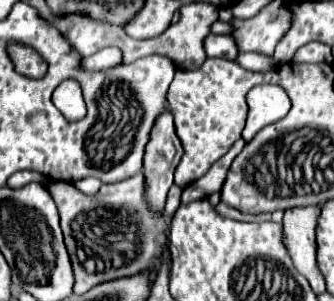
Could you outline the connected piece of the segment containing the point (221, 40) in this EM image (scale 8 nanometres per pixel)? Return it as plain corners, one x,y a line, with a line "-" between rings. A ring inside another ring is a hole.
209,34
205,38
205,52
207,52
207,56
221,56
227,60
235,60
239,56
235,38
223,36
223,34

